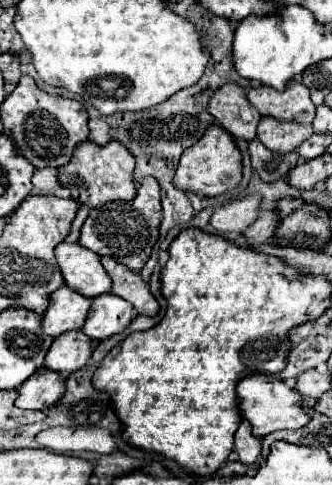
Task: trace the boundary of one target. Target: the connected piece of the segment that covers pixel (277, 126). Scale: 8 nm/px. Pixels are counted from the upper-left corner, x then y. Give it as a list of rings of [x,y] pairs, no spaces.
[[[262,118],[258,124],[258,140],[274,152],[292,152],[306,138],[312,136],[312,126],[302,126],[296,122],[284,122],[276,118]]]

